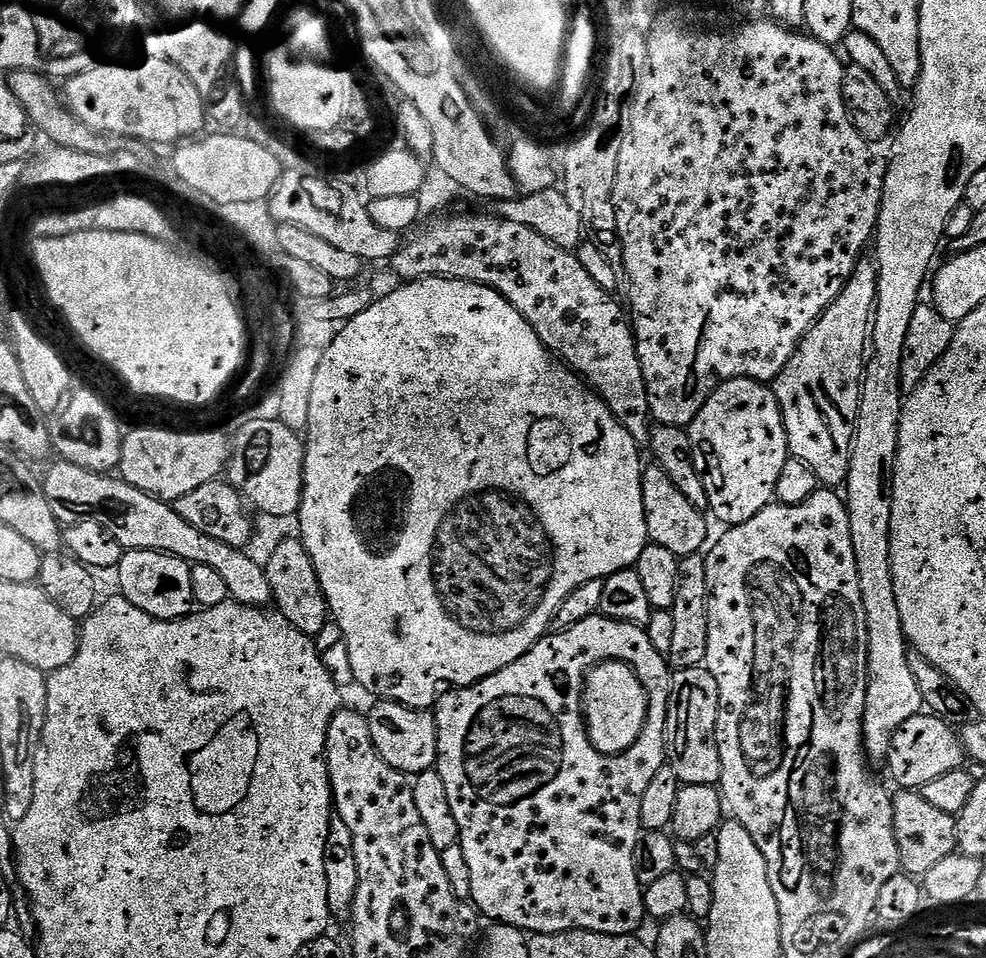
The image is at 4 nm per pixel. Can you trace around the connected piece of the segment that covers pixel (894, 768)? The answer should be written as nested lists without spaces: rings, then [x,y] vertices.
[[[931,714],[910,718],[910,722],[894,734],[886,761],[888,772],[897,784],[895,787],[900,790],[923,790],[926,782],[934,782],[934,778],[942,778],[942,774],[964,768],[965,764],[964,748],[960,745],[957,729]]]

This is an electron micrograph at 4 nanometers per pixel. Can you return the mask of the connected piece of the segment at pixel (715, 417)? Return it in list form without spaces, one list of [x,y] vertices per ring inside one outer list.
[[[746,379],[728,380],[725,384],[719,384],[717,388],[709,394],[708,401],[702,406],[702,410],[698,410],[698,414],[692,420],[692,423],[687,425],[686,431],[692,443],[694,466],[702,478],[702,486],[708,495],[707,511],[709,513],[713,512],[713,514],[724,523],[724,526],[750,522],[750,518],[754,518],[754,514],[761,512],[767,504],[773,503],[776,495],[776,487],[778,486],[778,474],[782,474],[782,466],[786,466],[786,462],[790,459],[790,453],[788,451],[788,435],[784,429],[784,419],[782,418],[780,403],[776,401],[776,393],[769,385],[759,384],[757,380]]]

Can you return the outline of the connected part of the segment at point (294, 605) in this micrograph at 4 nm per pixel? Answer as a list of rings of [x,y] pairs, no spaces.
[[[288,539],[282,542],[278,550],[271,555],[266,571],[275,607],[280,607],[279,615],[302,634],[319,637],[319,632],[330,624],[330,613],[312,559],[304,549],[304,541]]]

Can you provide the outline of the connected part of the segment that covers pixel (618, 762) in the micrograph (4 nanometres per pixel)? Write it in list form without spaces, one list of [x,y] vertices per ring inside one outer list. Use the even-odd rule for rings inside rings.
[[[595,614],[570,626],[564,632],[552,632],[542,637],[531,650],[522,654],[522,658],[518,658],[518,662],[510,662],[510,666],[490,674],[477,684],[468,684],[464,688],[452,688],[445,691],[437,699],[434,705],[434,715],[438,750],[436,751],[434,771],[442,778],[442,786],[446,786],[446,798],[450,802],[454,822],[458,822],[460,831],[458,843],[466,854],[466,866],[470,866],[471,903],[485,917],[488,915],[489,921],[509,924],[519,928],[525,934],[541,936],[559,932],[597,932],[611,936],[631,936],[639,933],[640,923],[646,920],[646,913],[644,888],[638,882],[638,874],[634,874],[634,850],[642,835],[640,822],[642,794],[646,794],[650,782],[654,782],[654,774],[658,774],[666,767],[668,699],[672,689],[672,674],[673,669],[670,667],[665,653],[654,650],[654,642],[650,642],[647,631],[641,625],[627,624],[621,620],[611,620],[609,616]],[[608,661],[628,664],[641,680],[645,694],[648,696],[646,730],[641,733],[632,746],[614,756],[600,753],[591,744],[588,739],[588,729],[585,727],[585,718],[582,715],[585,677],[596,665]]]

